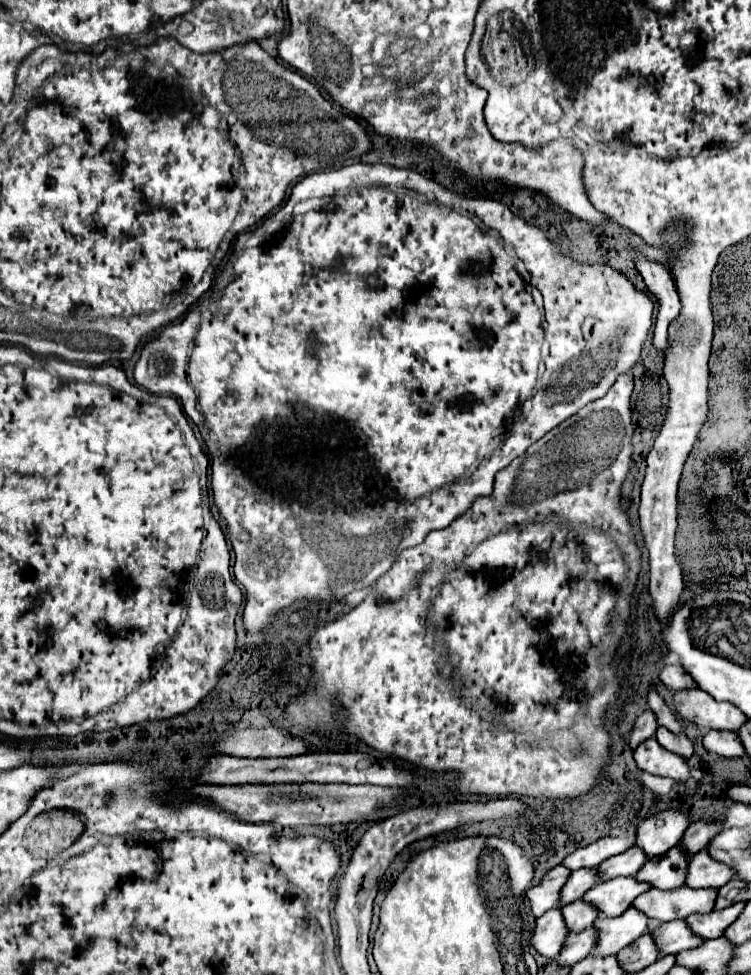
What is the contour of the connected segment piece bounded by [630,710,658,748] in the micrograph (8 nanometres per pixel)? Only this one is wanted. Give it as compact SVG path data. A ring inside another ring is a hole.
M646 710L644 714L640 714L638 720L636 720L636 726L634 726L634 732L630 736L630 746L636 748L640 742L652 738L654 732L656 732L656 728L658 728L656 716L650 710Z

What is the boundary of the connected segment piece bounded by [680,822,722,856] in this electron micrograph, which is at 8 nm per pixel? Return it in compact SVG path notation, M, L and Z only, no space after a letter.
M694 822L686 828L682 840L680 840L680 848L686 854L696 854L704 848L704 844L708 844L708 840L712 840L712 836L716 836L722 830L722 824L706 824L706 822Z

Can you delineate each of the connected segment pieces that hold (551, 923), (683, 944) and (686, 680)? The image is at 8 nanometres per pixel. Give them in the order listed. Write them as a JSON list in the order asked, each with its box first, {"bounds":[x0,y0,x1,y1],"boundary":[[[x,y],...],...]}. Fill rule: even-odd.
[{"bounds":[530,908,568,958],"boundary":[[[552,908],[544,916],[536,918],[536,928],[532,932],[530,942],[538,954],[546,958],[556,958],[560,954],[566,936],[568,936],[568,928],[564,928],[560,908]]]},{"bounds":[650,920,700,954],"boundary":[[[672,920],[668,924],[660,924],[650,932],[654,938],[660,954],[678,954],[688,948],[696,948],[700,944],[700,938],[684,924],[684,920]]]},{"bounds":[660,666,696,690],"boundary":[[[664,666],[664,670],[660,672],[660,680],[672,690],[696,688],[696,682],[692,680],[692,676],[682,666]]]}]

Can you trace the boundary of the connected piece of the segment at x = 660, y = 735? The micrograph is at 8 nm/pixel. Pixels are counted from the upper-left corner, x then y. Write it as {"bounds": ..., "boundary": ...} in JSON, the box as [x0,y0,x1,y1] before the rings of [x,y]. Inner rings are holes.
{"bounds":[656,726,692,758],"boundary":[[[660,726],[658,732],[656,732],[656,738],[658,738],[660,746],[664,746],[666,750],[676,752],[676,754],[680,754],[680,756],[684,756],[684,758],[690,758],[690,756],[692,756],[692,742],[688,740],[688,736],[686,736],[684,732],[674,734],[674,732],[670,732],[668,728]]]}

